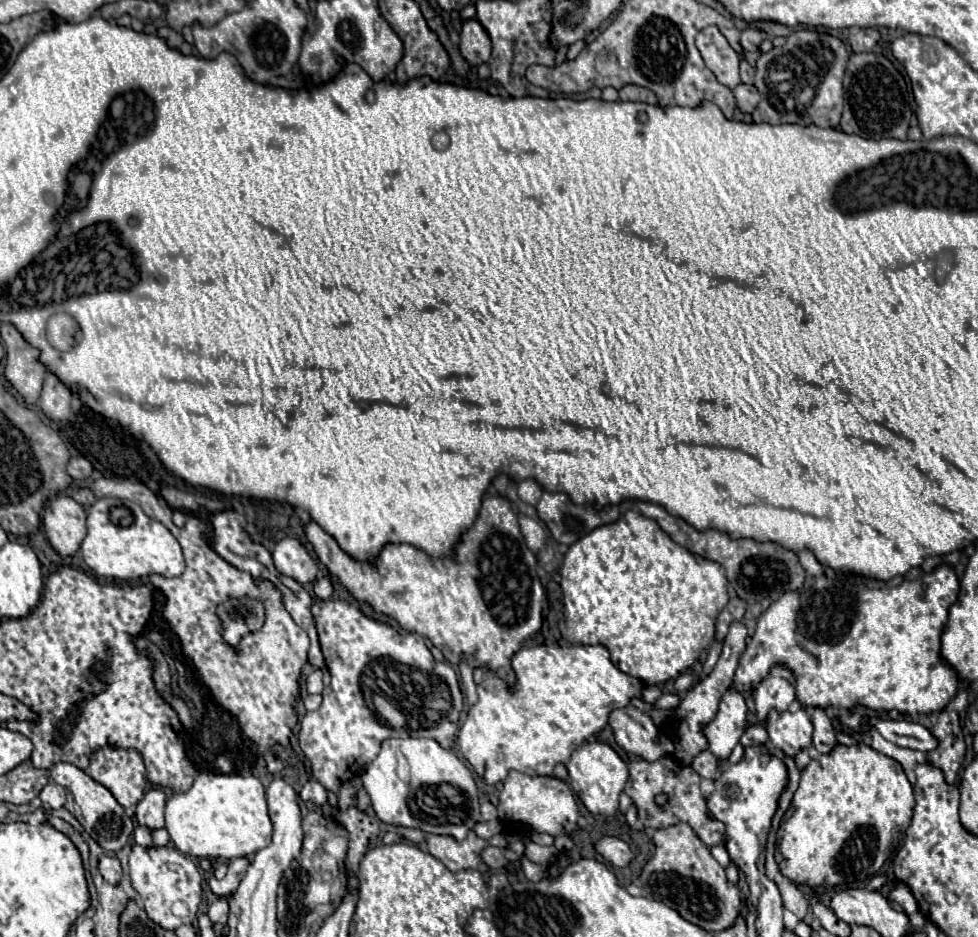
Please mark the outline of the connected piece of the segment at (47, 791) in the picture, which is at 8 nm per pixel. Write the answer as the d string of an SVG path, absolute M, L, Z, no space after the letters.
M49 781L49 783L43 787L43 791L39 793L39 797L41 797L41 801L43 801L43 809L45 809L47 813L51 813L51 811L63 807L63 803L65 803L65 789L63 789L61 785Z

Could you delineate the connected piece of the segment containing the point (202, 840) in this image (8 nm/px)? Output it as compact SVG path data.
M200 771L195 783L185 793L175 793L165 807L165 829L169 831L175 847L191 857L211 857L211 859L235 859L249 857L271 843L273 823L267 813L263 783L253 775L238 773L224 774Z

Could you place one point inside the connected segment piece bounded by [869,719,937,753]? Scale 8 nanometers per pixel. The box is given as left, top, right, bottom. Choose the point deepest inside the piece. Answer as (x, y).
(903, 733)

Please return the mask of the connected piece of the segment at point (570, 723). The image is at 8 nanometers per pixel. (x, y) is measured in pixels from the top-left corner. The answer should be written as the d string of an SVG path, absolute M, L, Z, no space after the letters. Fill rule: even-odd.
M569 645L569 647L523 647L513 657L513 669L517 673L517 685L509 687L493 673L477 687L479 701L469 709L467 721L459 731L459 749L471 763L477 775L495 785L507 777L511 769L527 775L551 775L555 763L567 763L571 753L581 747L589 737L597 735L609 725L609 713L617 707L627 707L631 699L641 697L645 683L621 673L609 659L609 651L603 645Z

